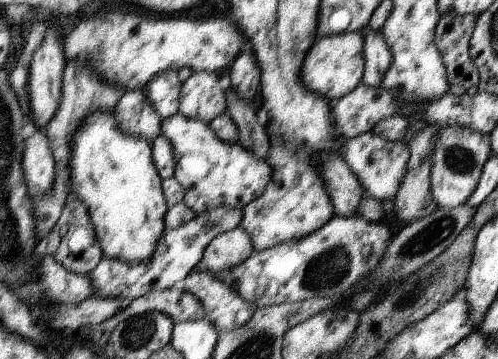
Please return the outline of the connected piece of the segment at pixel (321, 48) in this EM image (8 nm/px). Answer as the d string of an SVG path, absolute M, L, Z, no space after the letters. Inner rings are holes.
M347 31L343 34L326 36L314 42L314 48L309 49L306 62L300 72L302 85L309 92L325 97L331 103L352 93L364 80L365 56L364 37L361 32Z

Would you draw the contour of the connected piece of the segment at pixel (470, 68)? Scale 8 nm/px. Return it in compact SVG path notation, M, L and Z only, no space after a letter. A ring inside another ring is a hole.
M442 15L435 29L435 44L444 60L448 81L452 85L460 85L466 91L479 86L480 76L478 68L473 64L469 54L469 43L475 30L476 15Z

